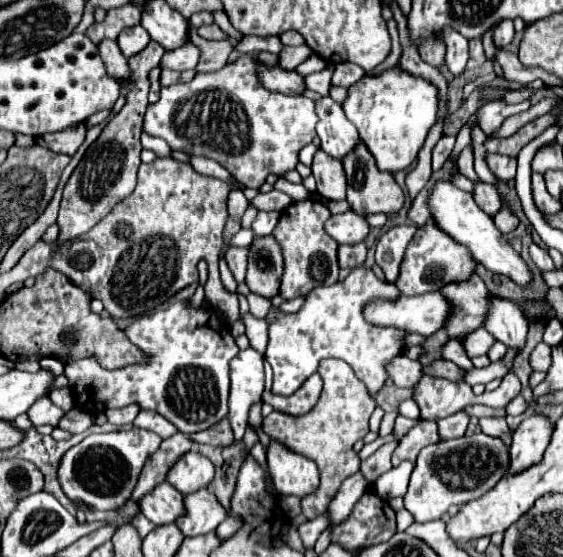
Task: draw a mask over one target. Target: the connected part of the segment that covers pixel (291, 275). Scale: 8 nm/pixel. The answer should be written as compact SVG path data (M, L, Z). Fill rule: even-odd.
M318 200L292 202L288 208L282 210L272 234L280 242L284 254L284 276L280 286L280 296L284 300L304 296L318 286L330 286L338 280L338 244L324 232L324 222L328 218L328 208Z

